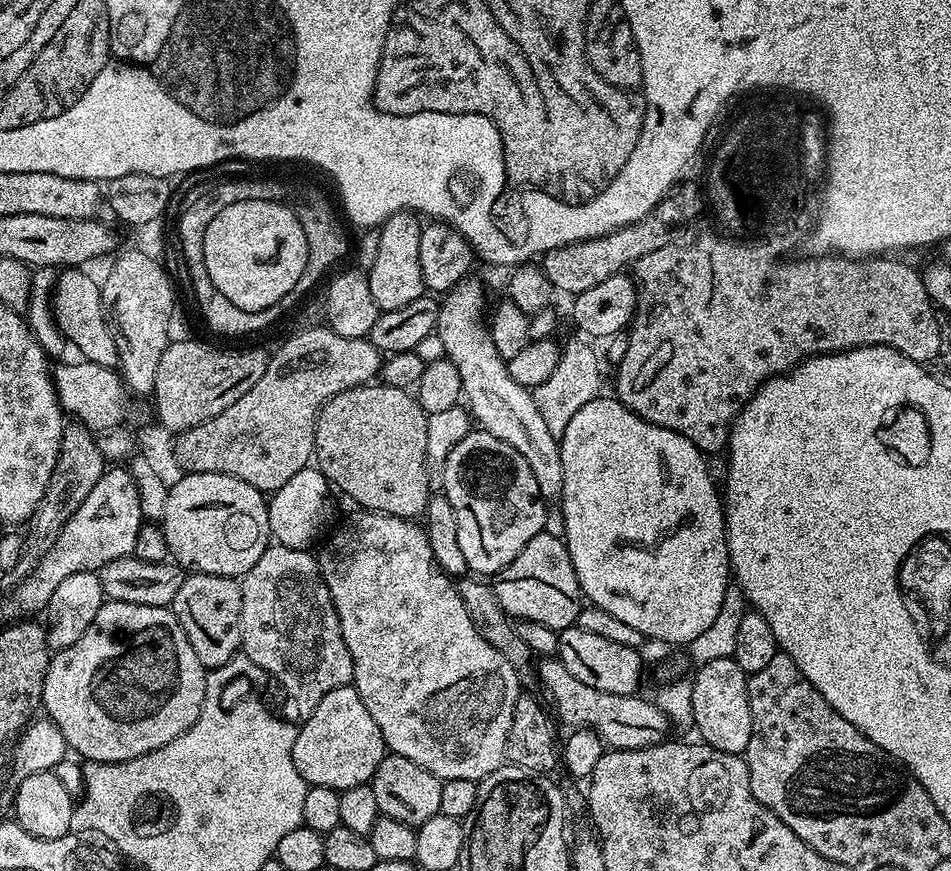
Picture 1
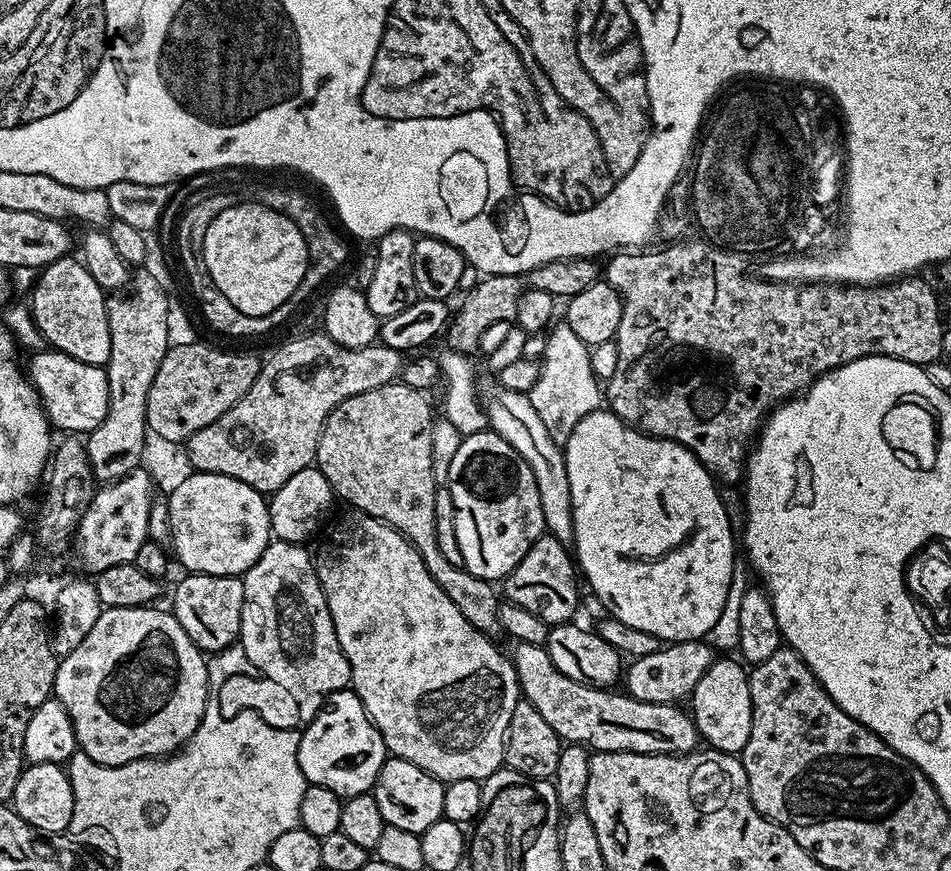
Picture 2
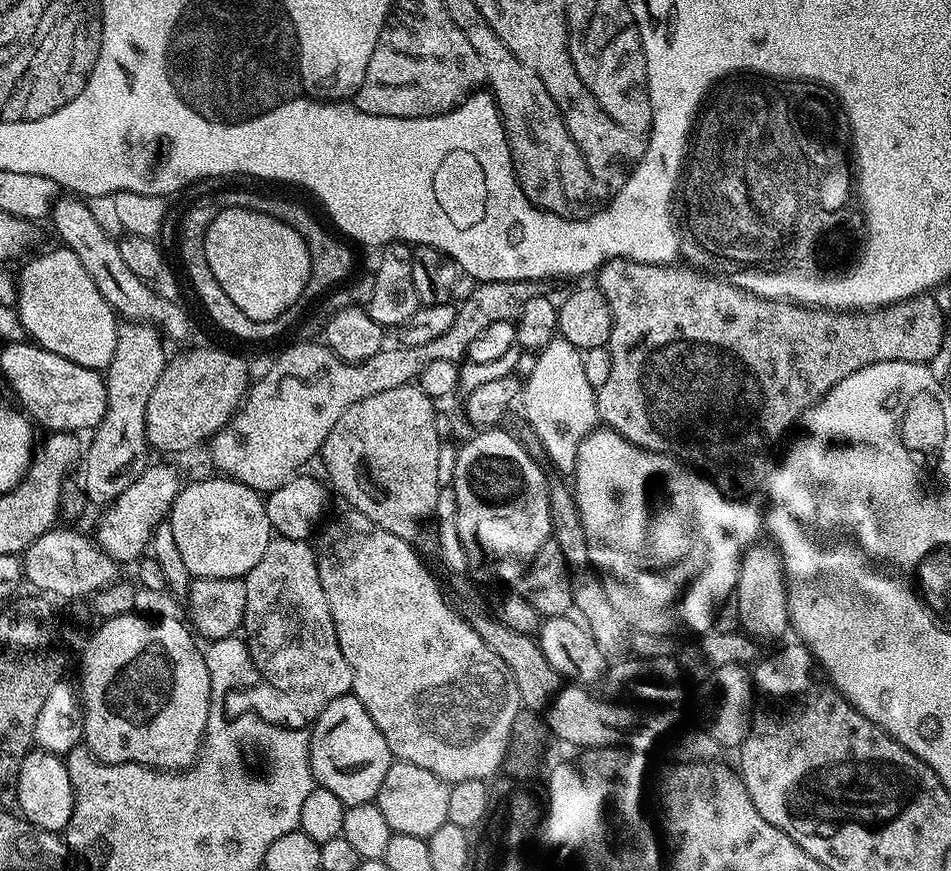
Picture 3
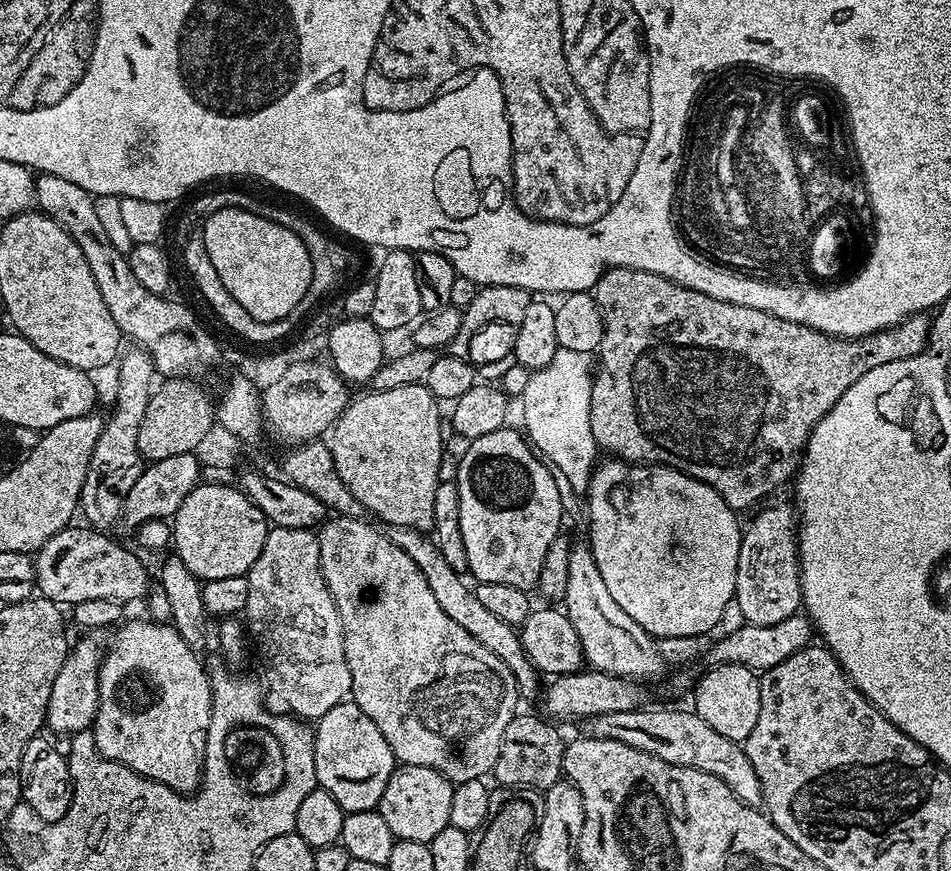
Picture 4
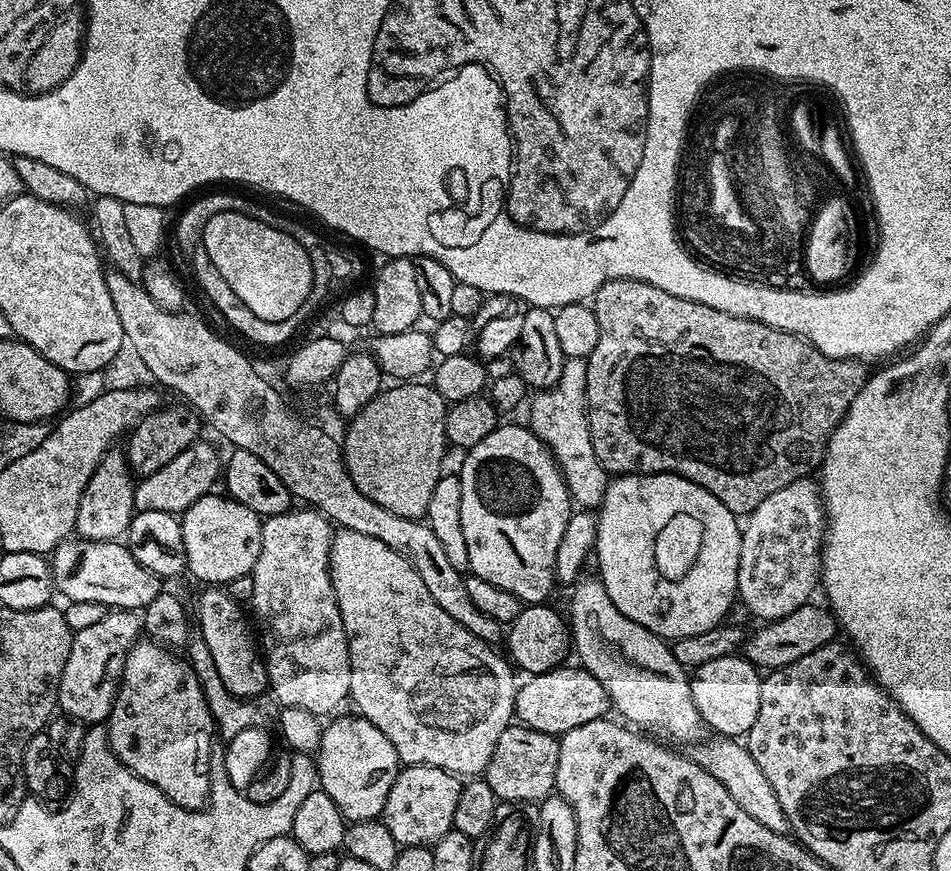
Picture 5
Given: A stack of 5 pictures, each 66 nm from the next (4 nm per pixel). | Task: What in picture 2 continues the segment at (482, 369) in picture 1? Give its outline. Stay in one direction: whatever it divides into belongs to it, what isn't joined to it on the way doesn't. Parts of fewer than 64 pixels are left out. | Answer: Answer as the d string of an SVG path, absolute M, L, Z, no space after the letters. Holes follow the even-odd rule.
M499 382L488 384L485 388L483 385L479 389L478 396L482 401L484 412L488 416L488 428L497 432L506 442L510 442L510 446L514 446L514 450L518 450L518 454L522 454L522 458L526 458L530 470L534 470L534 482L538 482L538 502L542 502L542 518L547 535L558 538L558 542L562 542L566 546L575 545L574 514L570 506L570 478L566 475L564 450L551 436L537 410L531 405L530 396L523 392L506 389Z

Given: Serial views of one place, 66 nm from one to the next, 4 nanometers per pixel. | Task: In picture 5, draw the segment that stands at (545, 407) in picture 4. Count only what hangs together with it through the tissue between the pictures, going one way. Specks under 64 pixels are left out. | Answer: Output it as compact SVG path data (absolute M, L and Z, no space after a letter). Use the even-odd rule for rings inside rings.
M585 359L565 361L563 374L555 386L535 395L537 397L530 408L528 424L559 464L573 503L581 509L594 510L604 500L610 476L598 462L593 439L590 438L585 402L586 364Z

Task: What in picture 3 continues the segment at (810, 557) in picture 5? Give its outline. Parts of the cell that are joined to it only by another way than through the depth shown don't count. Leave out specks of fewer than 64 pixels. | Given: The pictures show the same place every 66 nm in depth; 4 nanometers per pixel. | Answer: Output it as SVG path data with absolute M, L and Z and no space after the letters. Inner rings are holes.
M752 544L743 549L740 557L740 569L736 579L734 593L736 606L735 619L740 620L739 627L753 640L776 640L779 636L789 635L788 622L788 585L784 578L784 563L775 544Z

